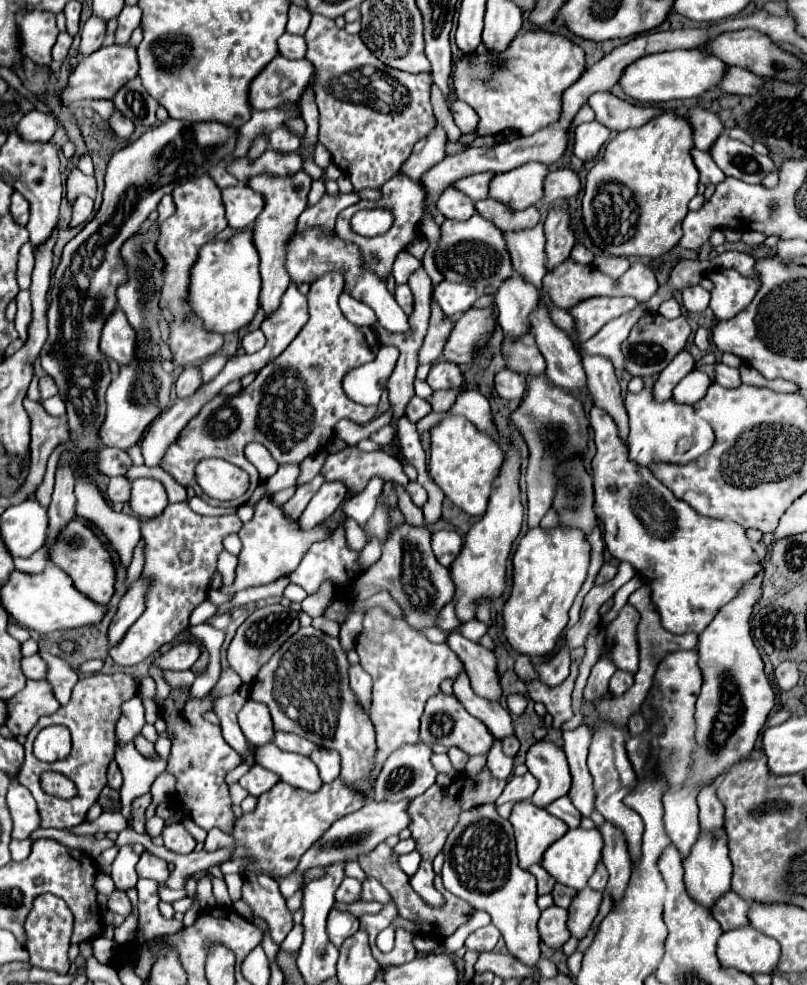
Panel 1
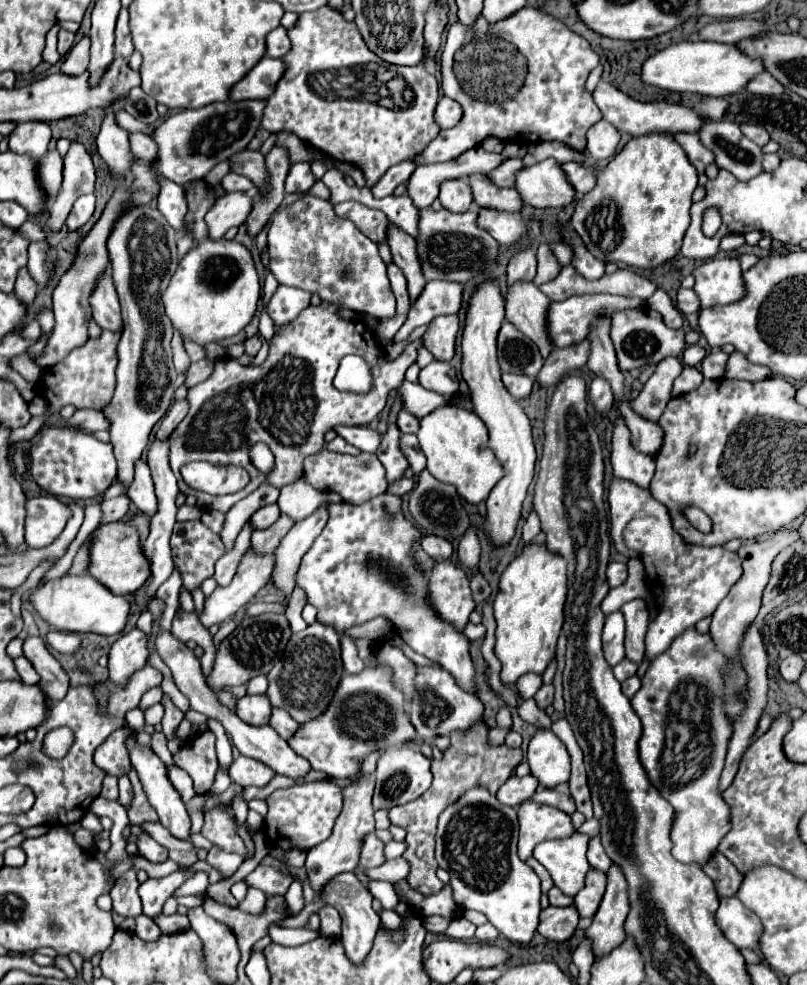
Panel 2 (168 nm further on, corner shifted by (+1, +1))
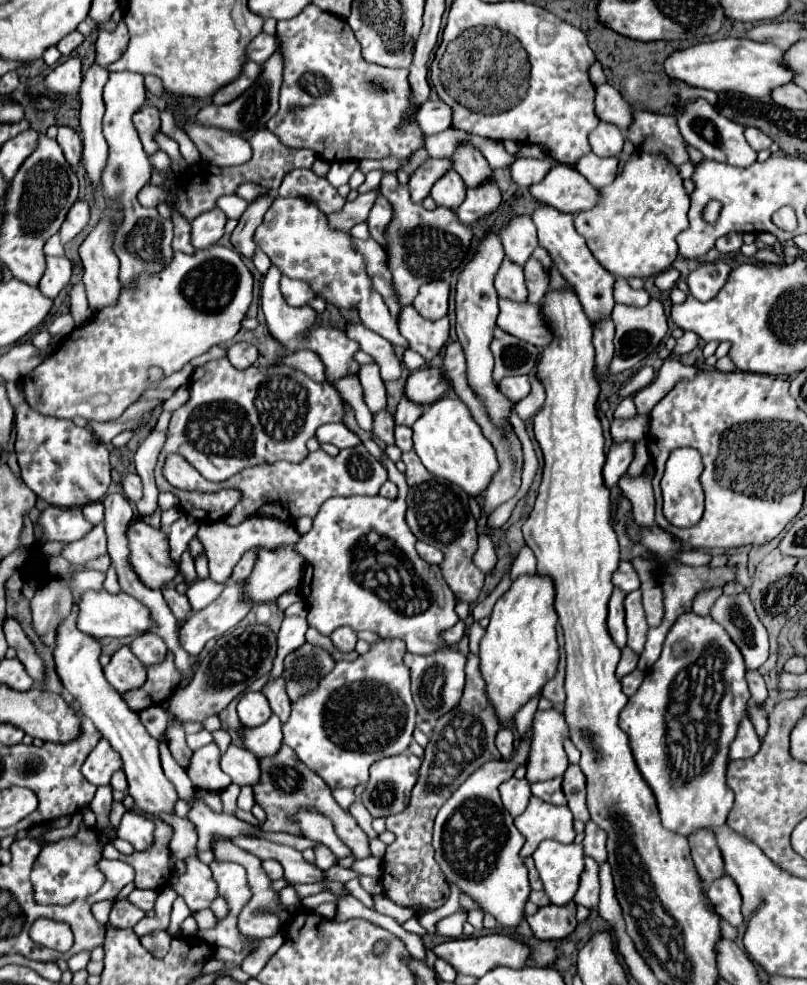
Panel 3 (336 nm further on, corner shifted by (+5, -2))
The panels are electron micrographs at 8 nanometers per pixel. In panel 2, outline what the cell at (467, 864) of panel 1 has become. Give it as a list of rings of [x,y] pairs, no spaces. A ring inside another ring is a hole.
[[[474,788],[440,814],[436,862],[450,874],[456,904],[482,912],[510,942],[526,944],[532,940],[540,922],[540,880],[518,858],[516,844],[516,810],[500,804],[486,788]]]

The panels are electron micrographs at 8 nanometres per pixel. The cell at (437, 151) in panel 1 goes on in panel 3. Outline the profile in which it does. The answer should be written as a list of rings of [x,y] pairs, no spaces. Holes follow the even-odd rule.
[[[368,191],[364,195],[358,195],[354,201],[346,201],[346,205],[328,215],[328,225],[336,231],[350,231],[354,225],[368,219],[368,213],[376,201],[376,191]]]

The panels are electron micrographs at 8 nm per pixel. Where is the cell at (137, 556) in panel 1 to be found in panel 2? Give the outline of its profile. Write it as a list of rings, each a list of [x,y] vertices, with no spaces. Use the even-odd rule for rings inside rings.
[[[146,460],[136,462],[136,474],[134,482],[128,488],[128,498],[136,504],[138,510],[142,510],[148,516],[156,514],[156,494],[154,494],[154,482],[150,476],[150,468]]]

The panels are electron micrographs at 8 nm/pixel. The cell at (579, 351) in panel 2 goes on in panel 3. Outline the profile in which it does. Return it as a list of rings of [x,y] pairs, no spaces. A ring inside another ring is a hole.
[[[530,375],[530,383],[532,383],[532,391],[530,391],[530,395],[526,397],[526,399],[522,399],[520,403],[516,403],[516,413],[518,413],[518,417],[522,419],[522,421],[528,421],[528,419],[532,419],[536,413],[538,413],[538,409],[542,407],[542,403],[544,403],[544,387],[540,385],[540,381],[534,377],[534,375]]]

